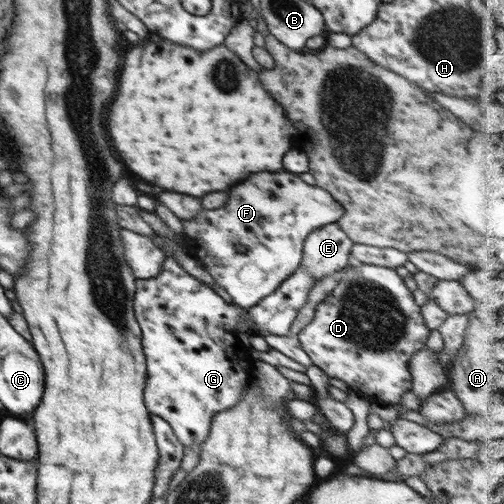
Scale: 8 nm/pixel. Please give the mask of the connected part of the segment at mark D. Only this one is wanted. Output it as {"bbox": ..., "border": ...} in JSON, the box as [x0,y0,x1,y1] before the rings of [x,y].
{"bbox":[297,262,430,406],"border":[[[354,262],[346,268],[334,290],[316,305],[313,320],[297,336],[313,364],[330,378],[343,380],[351,392],[357,392],[370,403],[394,406],[412,388],[410,357],[425,346],[430,331],[425,325],[421,307],[414,302],[413,293],[394,268]]]}

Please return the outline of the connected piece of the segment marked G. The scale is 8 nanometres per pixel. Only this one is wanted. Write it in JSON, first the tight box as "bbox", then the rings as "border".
{"bbox":[134,255,258,448],"border":[[[174,255],[166,257],[158,276],[136,280],[134,314],[141,328],[141,344],[147,364],[143,392],[146,408],[150,414],[156,414],[168,422],[184,448],[202,445],[209,436],[214,415],[236,405],[242,397],[242,389],[255,374],[253,365],[246,361],[242,342],[237,337],[238,324],[246,322],[246,326],[250,326],[255,333],[258,325],[249,317],[247,309],[224,301],[212,287],[186,272]]]}

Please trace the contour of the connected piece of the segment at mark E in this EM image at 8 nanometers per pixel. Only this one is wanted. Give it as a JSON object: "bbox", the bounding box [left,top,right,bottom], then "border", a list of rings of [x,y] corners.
{"bbox":[300,225,354,280],"border":[[[339,225],[322,226],[306,237],[300,267],[316,280],[342,270],[351,260],[354,243]]]}

